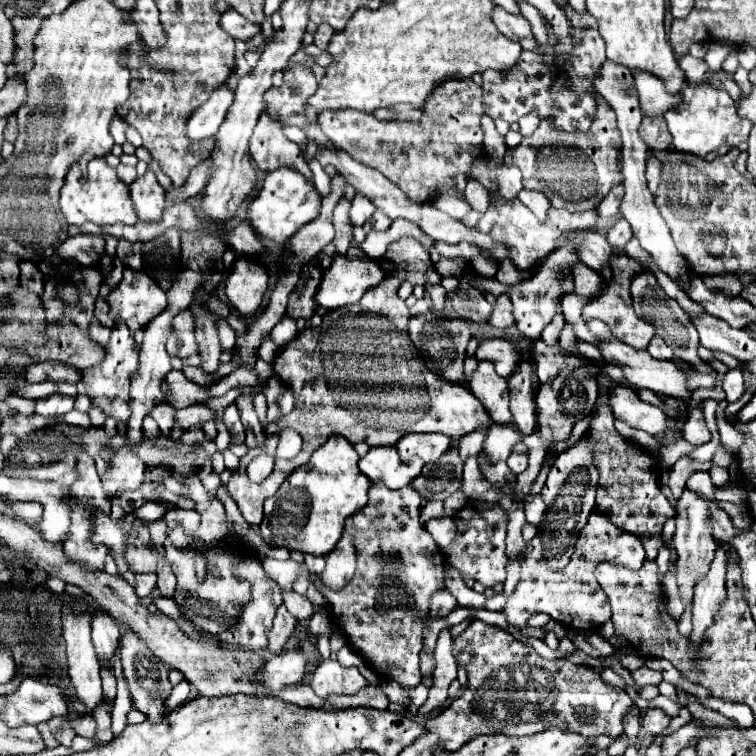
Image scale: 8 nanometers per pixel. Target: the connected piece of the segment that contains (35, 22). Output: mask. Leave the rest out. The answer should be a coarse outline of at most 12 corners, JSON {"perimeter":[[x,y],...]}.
{"perimeter":[[12,18],[16,48],[32,48],[42,18]]}

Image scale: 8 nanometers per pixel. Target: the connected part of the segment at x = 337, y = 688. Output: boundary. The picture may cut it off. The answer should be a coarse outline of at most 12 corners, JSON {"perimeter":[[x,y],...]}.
{"perimeter":[[322,660],[312,674],[312,690],[330,694],[356,694],[366,686],[358,668]]}

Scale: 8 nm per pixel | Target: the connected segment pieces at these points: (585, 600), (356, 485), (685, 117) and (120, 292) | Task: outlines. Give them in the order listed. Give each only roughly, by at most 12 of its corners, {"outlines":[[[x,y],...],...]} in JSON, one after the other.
{"outlines":[[[592,512],[576,552],[552,572],[526,550],[502,612],[516,628],[544,612],[572,630],[612,616],[602,560],[638,570],[644,548]],[[330,436],[278,488],[264,528],[326,556],[370,480]],[[686,86],[664,114],[676,152],[710,160],[748,140],[726,90]],[[126,268],[106,296],[136,332],[166,308],[148,274]]]}

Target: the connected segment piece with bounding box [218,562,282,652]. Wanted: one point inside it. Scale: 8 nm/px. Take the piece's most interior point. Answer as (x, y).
(256, 617)

